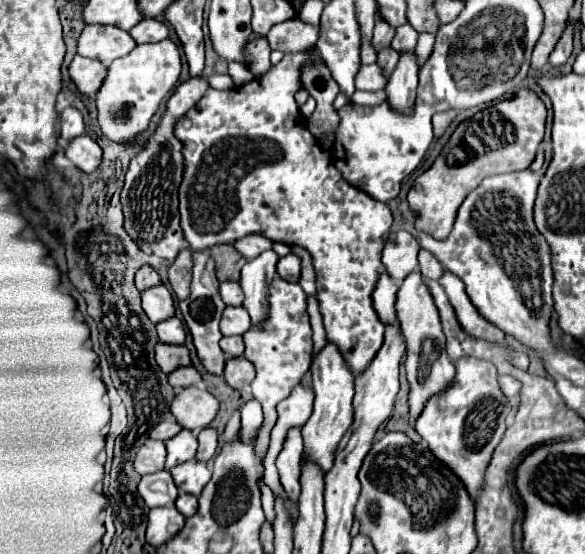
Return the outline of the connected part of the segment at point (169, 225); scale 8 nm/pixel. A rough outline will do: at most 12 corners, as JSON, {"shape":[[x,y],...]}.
{"shape":[[189,78],[131,160],[121,192],[127,234],[169,262],[187,248],[175,124],[209,84]]}

